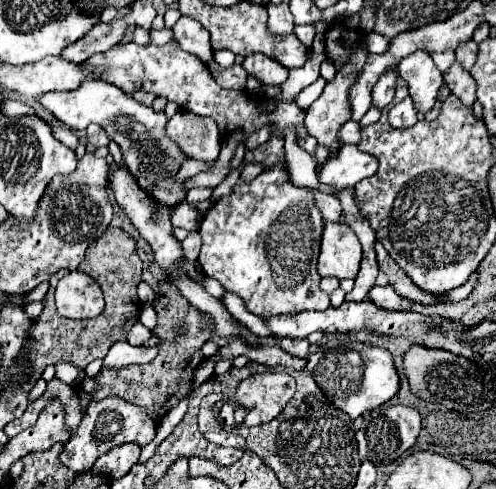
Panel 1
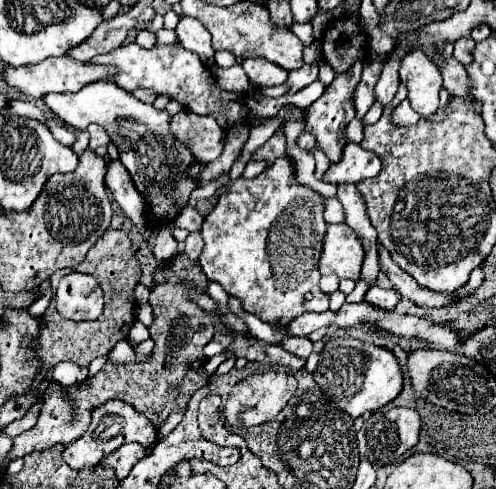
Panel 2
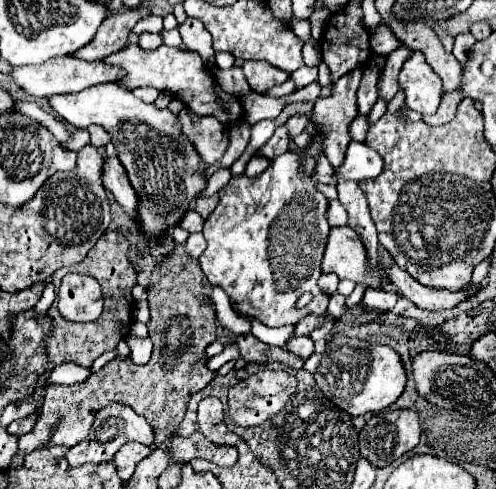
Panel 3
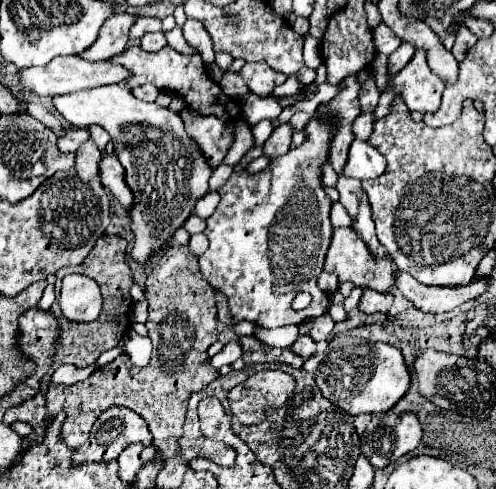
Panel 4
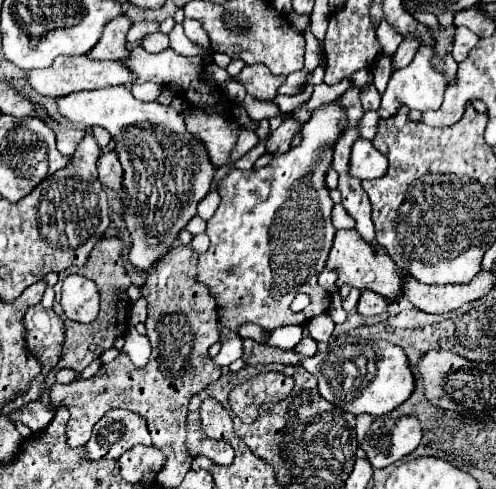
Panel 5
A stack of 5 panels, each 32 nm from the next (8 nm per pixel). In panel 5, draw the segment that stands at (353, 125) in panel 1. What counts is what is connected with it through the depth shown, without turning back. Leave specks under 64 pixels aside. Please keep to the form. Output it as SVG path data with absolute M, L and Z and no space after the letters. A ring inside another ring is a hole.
M364 112L362 120L360 120L360 138L368 138L372 140L372 136L376 134L376 124L378 124L378 114L376 112Z

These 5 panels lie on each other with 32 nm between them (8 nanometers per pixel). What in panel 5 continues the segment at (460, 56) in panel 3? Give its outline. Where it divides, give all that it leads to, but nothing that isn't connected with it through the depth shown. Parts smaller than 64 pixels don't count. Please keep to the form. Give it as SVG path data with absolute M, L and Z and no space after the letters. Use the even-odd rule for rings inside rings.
M464 26L457 27L455 32L452 56L457 63L460 63L477 44L479 37Z

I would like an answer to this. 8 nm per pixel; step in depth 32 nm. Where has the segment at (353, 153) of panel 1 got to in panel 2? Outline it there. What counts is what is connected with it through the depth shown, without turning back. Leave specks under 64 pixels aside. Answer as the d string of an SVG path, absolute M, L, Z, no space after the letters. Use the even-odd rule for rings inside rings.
M346 144L342 158L330 162L330 168L324 174L324 182L340 184L358 184L360 180L372 178L380 172L380 158L374 152L360 148L358 144Z

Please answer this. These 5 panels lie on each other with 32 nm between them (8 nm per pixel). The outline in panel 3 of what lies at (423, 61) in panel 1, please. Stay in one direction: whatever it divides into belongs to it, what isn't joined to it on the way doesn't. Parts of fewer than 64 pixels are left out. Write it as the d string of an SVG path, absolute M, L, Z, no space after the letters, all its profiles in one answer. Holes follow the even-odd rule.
M420 50L412 52L412 56L404 62L398 82L400 82L400 88L404 88L406 104L412 110L420 112L422 116L434 114L438 110L442 80L426 62Z

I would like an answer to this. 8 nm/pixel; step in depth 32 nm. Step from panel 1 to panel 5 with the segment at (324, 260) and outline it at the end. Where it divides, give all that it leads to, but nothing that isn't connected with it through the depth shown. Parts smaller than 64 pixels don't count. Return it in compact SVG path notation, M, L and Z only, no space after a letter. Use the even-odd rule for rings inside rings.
M338 230L336 232L332 252L328 254L326 268L338 272L338 282L336 282L334 293L339 293L342 284L350 284L358 290L372 290L386 298L396 298L400 294L402 270L396 268L394 260L388 258L388 254L378 254L376 250L372 250L372 246L368 242L364 242L356 230Z

